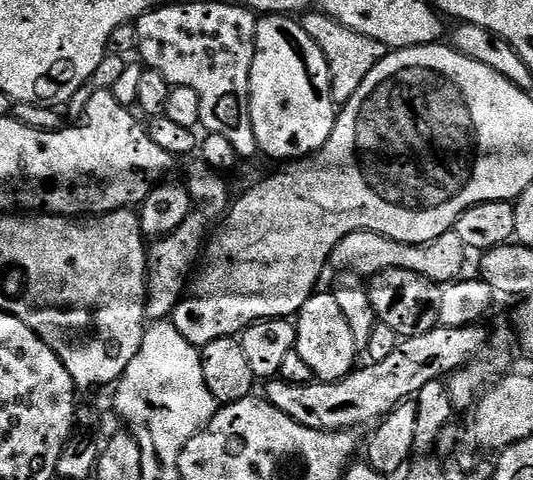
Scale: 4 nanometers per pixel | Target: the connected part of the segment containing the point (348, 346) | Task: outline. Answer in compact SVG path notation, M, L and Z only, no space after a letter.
M315 291L308 303L296 315L295 350L312 367L315 378L319 381L339 381L348 374L354 372L358 353L360 357L360 346L356 339L352 339L352 327L348 327L348 319L340 312L340 303L336 303L333 292Z

